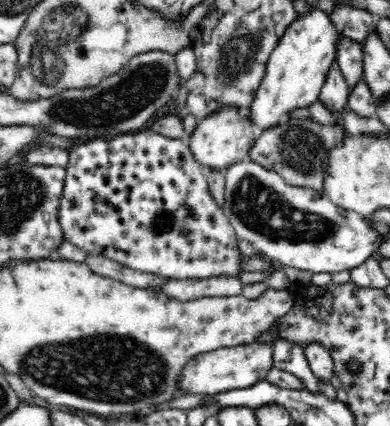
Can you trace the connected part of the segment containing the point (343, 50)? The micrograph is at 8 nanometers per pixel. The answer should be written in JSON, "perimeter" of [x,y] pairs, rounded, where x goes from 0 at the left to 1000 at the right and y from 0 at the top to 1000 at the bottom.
{"perimeter":[[[869,77],[859,138],[872,153],[872,164],[885,176],[895,207],[931,181],[931,110],[923,99],[903,94],[879,77]]]}

